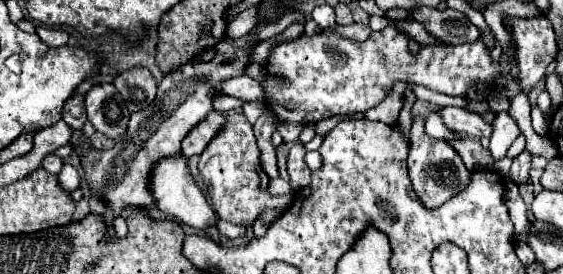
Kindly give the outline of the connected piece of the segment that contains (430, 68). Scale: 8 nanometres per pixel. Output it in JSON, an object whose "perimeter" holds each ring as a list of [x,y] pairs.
{"perimeter":[[[390,24],[382,32],[372,32],[364,42],[340,40],[328,34],[302,34],[296,40],[284,42],[276,46],[268,58],[268,72],[282,76],[284,82],[266,80],[262,84],[268,88],[270,108],[282,122],[316,124],[330,116],[366,112],[378,106],[392,92],[394,82],[420,84],[428,90],[462,98],[468,94],[470,86],[488,84],[496,88],[496,80],[508,74],[514,62],[514,56],[502,54],[500,62],[494,64],[490,48],[482,38],[460,46],[420,46],[420,50],[412,54],[408,38]]]}

